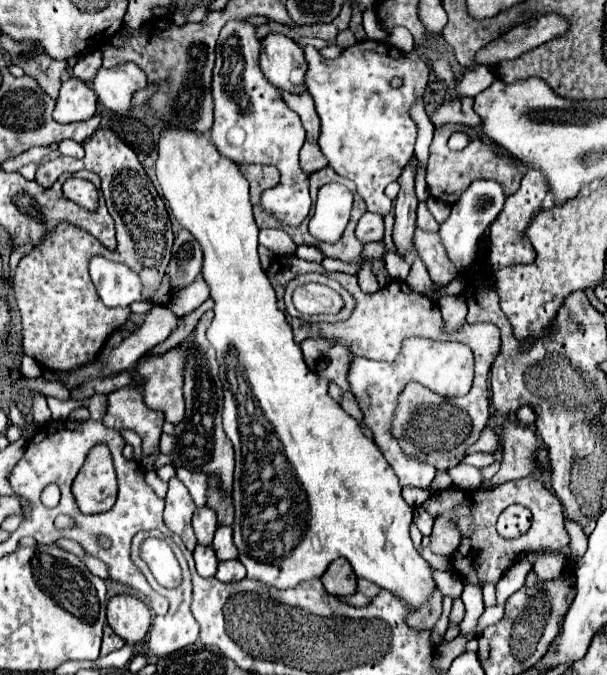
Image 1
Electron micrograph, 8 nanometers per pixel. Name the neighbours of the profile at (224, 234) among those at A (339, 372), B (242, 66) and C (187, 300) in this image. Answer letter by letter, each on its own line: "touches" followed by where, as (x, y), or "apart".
A: touches (309, 368)
B: touches (219, 151)
C: touches (207, 285)

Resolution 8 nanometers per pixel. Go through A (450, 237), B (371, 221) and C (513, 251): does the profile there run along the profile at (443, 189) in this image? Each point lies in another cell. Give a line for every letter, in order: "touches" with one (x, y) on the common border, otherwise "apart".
A: touches (483, 179)
B: apart
C: touches (519, 186)

